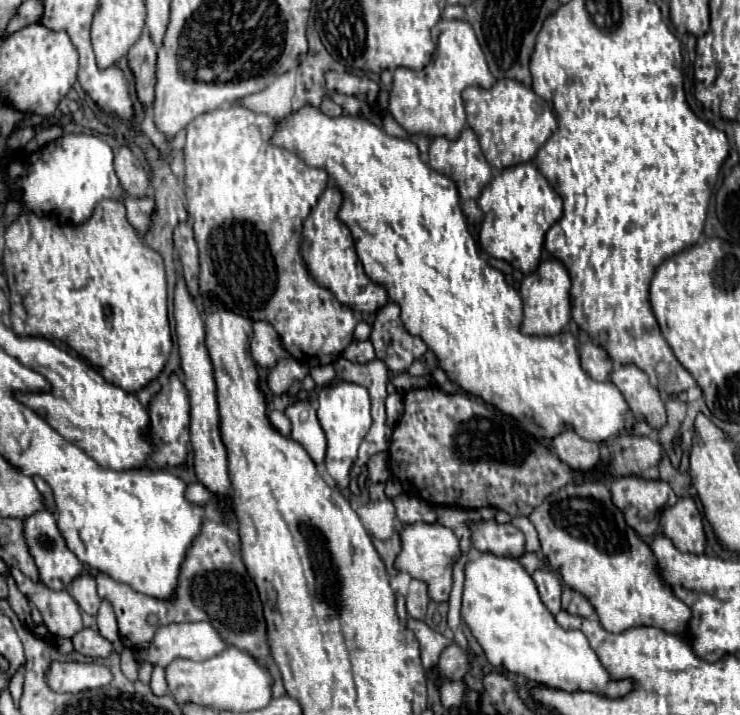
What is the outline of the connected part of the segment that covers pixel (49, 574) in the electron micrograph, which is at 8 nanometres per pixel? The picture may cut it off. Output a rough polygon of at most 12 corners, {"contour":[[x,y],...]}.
{"contour":[[55,516],[23,522],[39,580],[63,590],[83,570],[67,548]]}

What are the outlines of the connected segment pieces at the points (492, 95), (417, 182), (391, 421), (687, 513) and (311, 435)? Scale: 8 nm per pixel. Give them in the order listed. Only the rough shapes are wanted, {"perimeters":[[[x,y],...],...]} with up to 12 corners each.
{"perimeters":[[[517,80],[465,88],[467,124],[499,170],[557,132],[551,106]],[[311,104],[271,142],[343,194],[365,274],[537,438],[633,416],[571,332],[525,336],[451,178]],[[389,394],[387,424],[395,426],[403,412],[401,396]],[[693,498],[661,512],[661,528],[677,550],[705,552]],[[297,400],[285,414],[291,438],[315,464],[325,458],[327,440],[311,402]]]}

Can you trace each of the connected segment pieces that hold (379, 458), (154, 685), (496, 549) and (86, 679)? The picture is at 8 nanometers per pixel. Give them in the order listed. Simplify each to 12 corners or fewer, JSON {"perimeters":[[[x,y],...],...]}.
{"perimeters":[[[379,452],[369,458],[367,470],[371,482],[389,478],[387,454]],[[153,670],[151,690],[157,696],[167,692],[165,670]],[[495,520],[471,524],[473,546],[521,558],[525,536]],[[53,662],[53,692],[107,686],[113,674],[95,662]]]}

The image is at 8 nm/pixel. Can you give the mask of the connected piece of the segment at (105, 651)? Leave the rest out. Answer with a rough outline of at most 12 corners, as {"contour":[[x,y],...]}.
{"contour":[[83,628],[71,640],[75,650],[107,658],[113,650],[97,630]]}

